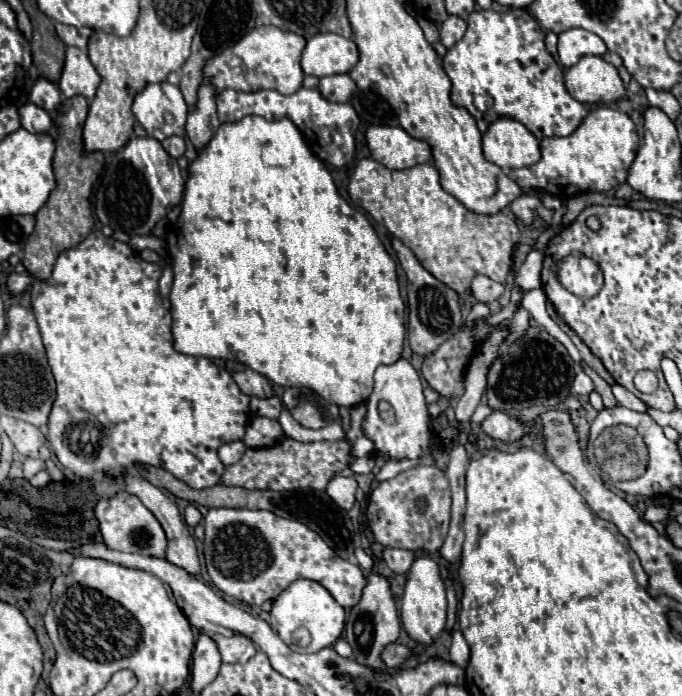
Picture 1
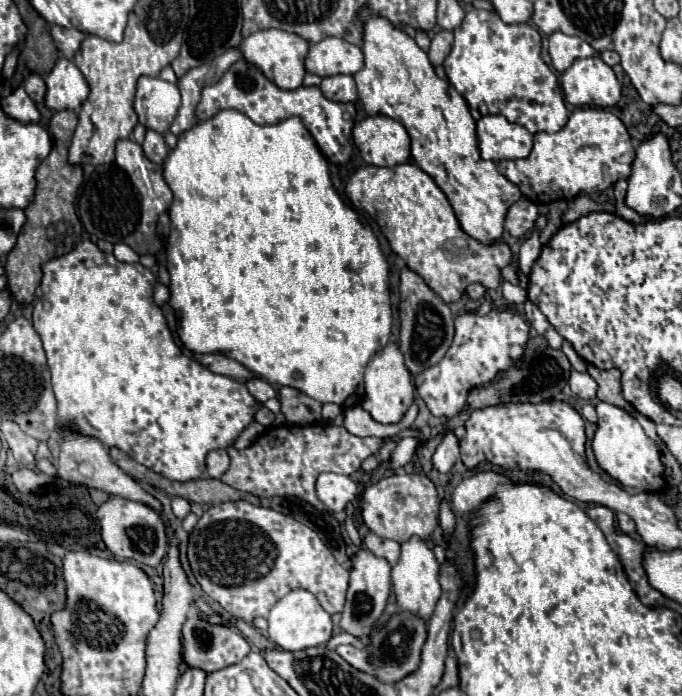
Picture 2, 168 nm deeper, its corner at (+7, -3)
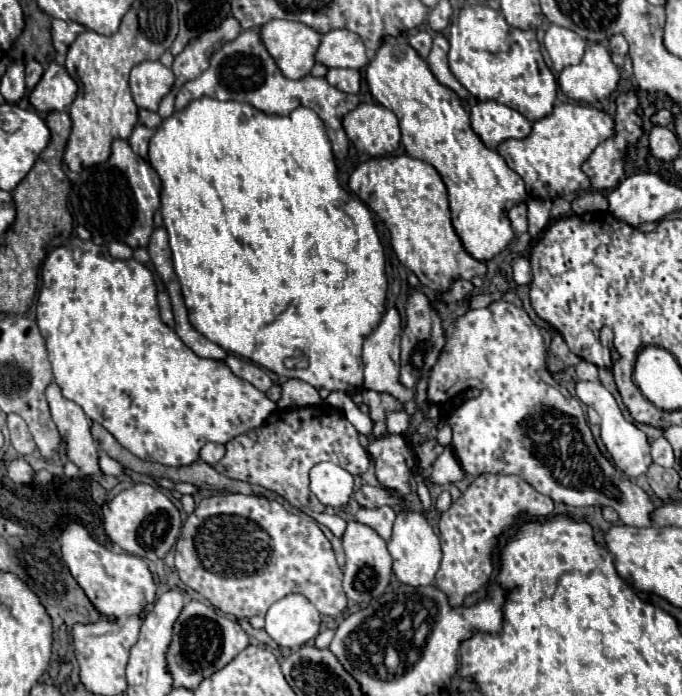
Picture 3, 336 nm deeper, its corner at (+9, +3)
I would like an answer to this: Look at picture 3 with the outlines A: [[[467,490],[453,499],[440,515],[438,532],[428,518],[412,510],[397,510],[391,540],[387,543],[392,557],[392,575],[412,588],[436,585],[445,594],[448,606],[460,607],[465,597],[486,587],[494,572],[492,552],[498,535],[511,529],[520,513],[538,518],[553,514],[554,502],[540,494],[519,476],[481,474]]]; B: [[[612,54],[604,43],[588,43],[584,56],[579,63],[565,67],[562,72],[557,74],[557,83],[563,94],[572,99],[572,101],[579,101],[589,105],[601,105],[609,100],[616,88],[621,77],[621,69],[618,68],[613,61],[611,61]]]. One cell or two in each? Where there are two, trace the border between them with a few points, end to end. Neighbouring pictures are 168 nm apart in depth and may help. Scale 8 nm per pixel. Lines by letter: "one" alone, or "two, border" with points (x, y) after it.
A: two, border (437, 532), (441, 559), (435, 573), (435, 583)
B: one

